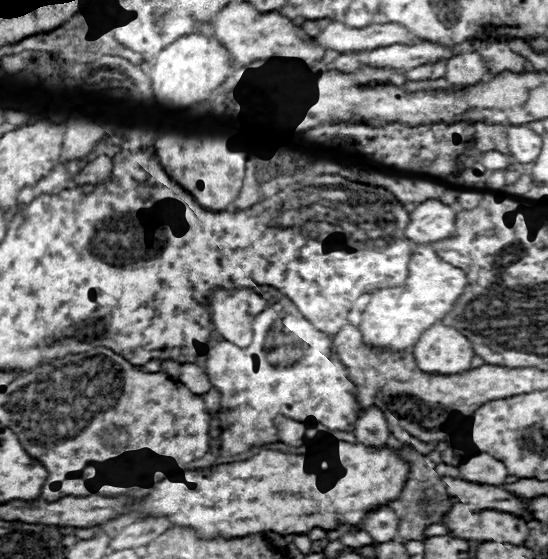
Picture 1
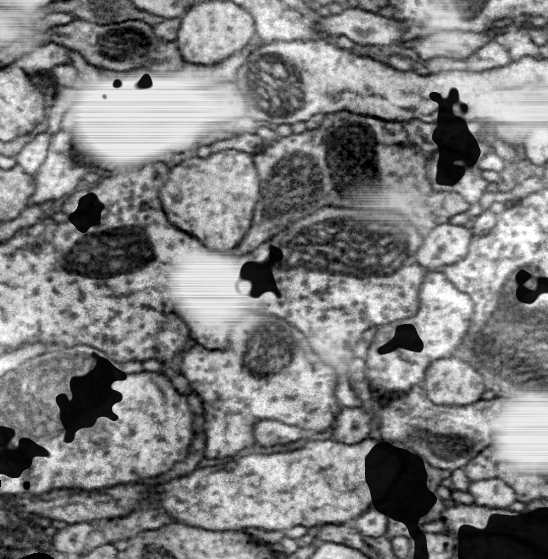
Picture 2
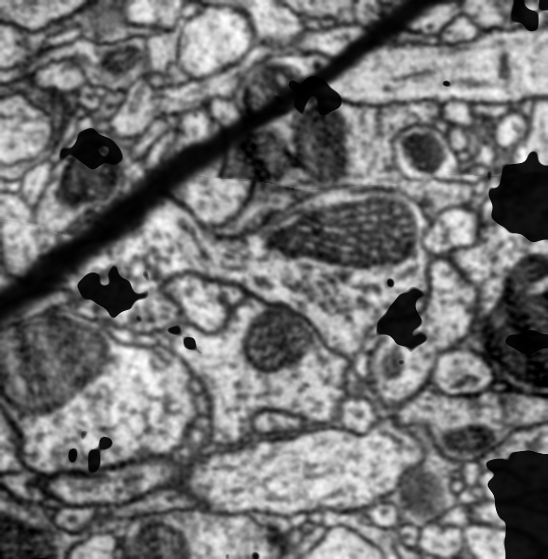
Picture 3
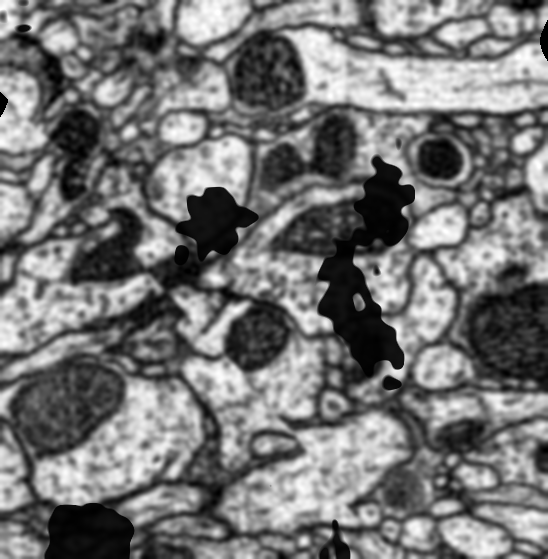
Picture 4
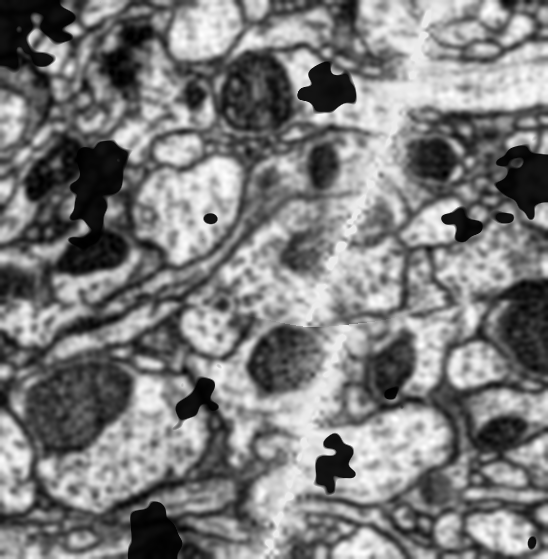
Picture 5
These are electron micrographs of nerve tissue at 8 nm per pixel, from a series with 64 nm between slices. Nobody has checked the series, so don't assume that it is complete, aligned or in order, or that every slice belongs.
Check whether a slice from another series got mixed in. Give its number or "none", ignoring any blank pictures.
none

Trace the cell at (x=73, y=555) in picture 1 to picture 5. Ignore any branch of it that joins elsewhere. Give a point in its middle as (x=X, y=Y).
(x=79, y=538)

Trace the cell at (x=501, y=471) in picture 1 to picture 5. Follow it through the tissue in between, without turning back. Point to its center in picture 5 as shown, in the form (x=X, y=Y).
(x=507, y=475)

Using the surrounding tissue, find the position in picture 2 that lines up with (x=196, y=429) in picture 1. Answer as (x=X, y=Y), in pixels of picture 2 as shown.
(x=179, y=432)

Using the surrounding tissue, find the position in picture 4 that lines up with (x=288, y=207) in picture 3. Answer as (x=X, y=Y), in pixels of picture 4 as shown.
(x=276, y=213)

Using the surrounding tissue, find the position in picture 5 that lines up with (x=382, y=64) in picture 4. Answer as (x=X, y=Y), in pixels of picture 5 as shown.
(x=371, y=86)

